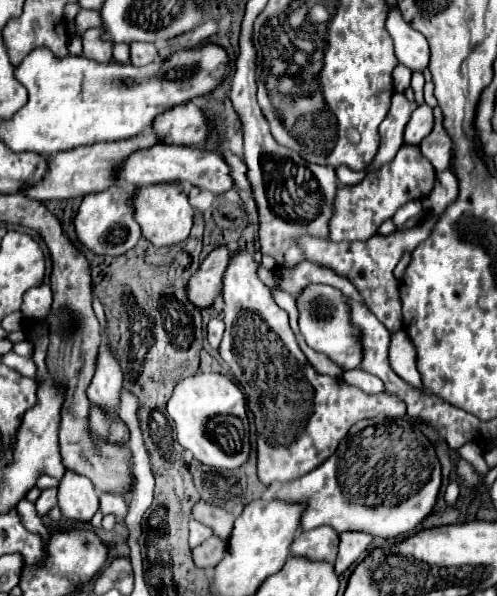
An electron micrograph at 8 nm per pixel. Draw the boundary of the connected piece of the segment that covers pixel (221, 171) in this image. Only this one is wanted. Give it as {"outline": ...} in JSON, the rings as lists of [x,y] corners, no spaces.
{"outline":[[[160,143],[156,147],[150,147],[148,151],[136,151],[132,153],[126,163],[118,171],[118,179],[124,179],[130,185],[144,187],[152,183],[168,183],[168,181],[180,181],[190,183],[194,187],[212,191],[216,195],[222,195],[234,187],[234,179],[230,175],[230,165],[222,157],[220,151],[208,151],[208,149],[194,149],[186,145],[166,145]]]}

